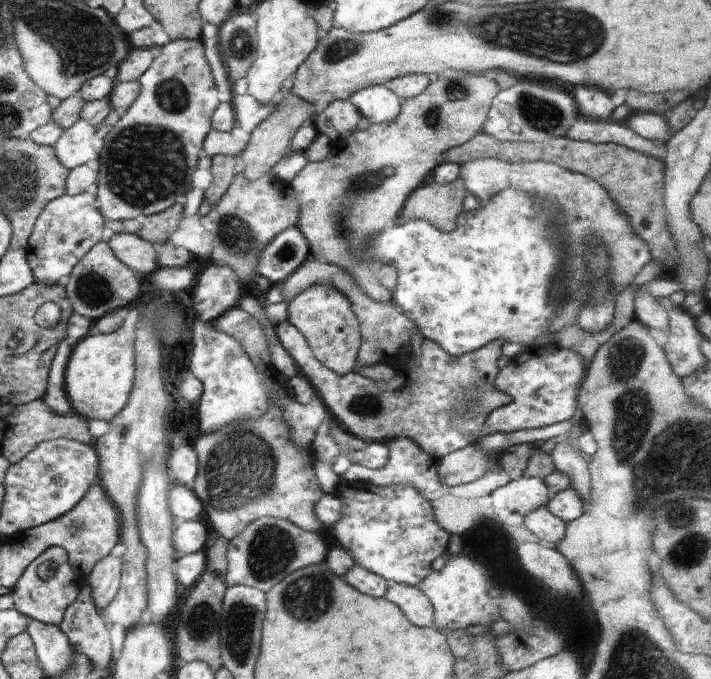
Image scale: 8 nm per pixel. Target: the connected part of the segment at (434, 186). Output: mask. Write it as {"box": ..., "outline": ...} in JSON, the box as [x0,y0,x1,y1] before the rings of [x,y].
{"box":[402,178,467,232],"outline":[[[460,178],[450,184],[426,182],[414,189],[406,200],[402,220],[408,222],[424,218],[432,226],[450,232],[456,226],[456,218],[463,210],[463,200],[467,194]]]}

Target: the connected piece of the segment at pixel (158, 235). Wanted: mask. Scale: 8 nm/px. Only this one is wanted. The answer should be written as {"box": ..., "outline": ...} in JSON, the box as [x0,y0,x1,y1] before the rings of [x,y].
{"box":[140,203,184,244],"outline":[[[174,203],[170,208],[142,218],[142,228],[140,228],[140,238],[155,244],[164,244],[173,232],[176,232],[184,214],[184,206]]]}

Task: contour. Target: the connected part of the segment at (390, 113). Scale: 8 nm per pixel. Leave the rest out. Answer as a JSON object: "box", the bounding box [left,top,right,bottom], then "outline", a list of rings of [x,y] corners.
{"box":[347,85,402,125],"outline":[[[384,85],[361,88],[358,92],[354,92],[350,98],[347,98],[347,101],[354,104],[361,116],[365,116],[371,124],[387,125],[389,122],[396,120],[400,116],[400,110],[402,110],[402,100]]]}

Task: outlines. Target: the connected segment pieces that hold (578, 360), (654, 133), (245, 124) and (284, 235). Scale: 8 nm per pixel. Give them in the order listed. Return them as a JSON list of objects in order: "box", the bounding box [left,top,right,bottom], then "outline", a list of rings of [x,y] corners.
[{"box":[468,341,587,442],"outline":[[[554,341],[524,347],[516,358],[503,361],[494,380],[494,388],[508,397],[506,403],[489,414],[480,434],[471,432],[468,437],[476,442],[483,435],[544,428],[577,416],[578,393],[586,374],[586,364],[587,359],[578,352],[560,347]]]},{"box":[625,112,674,144],"outline":[[[633,112],[625,124],[638,136],[665,144],[674,134],[672,128],[668,126],[666,116],[661,114]]]},{"box":[232,94,282,134],"outline":[[[248,94],[234,96],[232,98],[232,108],[234,108],[236,116],[234,127],[241,128],[246,134],[250,134],[260,122],[264,122],[280,106],[282,106],[282,102],[260,104],[256,98]]]},{"box":[257,226,308,284],"outline":[[[292,226],[275,236],[270,244],[260,252],[257,274],[268,278],[271,284],[284,282],[298,270],[308,258],[308,242],[299,228]]]}]

